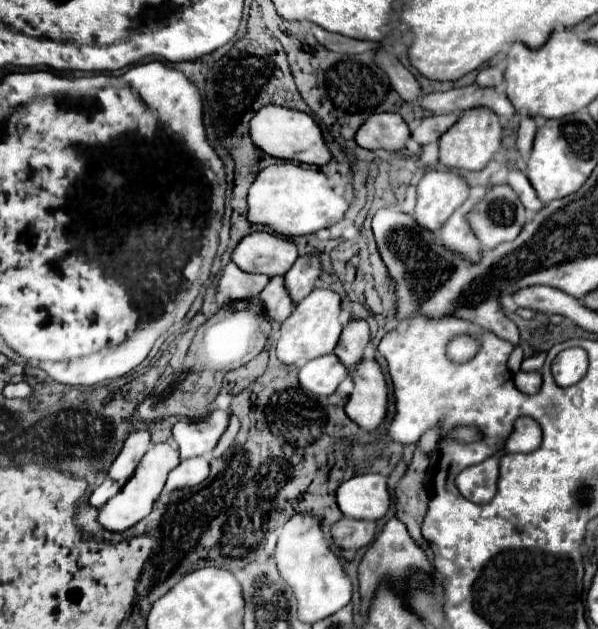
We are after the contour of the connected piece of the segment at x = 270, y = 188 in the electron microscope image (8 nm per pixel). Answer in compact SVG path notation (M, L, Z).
M278 162L258 172L248 192L248 220L266 224L282 236L304 236L340 222L350 202L336 194L320 170L302 168L292 162Z

